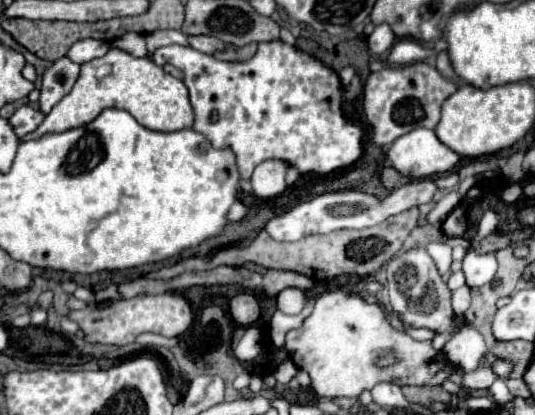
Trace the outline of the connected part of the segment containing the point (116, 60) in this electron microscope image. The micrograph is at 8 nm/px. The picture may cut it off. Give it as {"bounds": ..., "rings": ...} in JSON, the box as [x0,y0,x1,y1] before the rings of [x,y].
{"bounds":[22,46,194,140],"rings":[[[110,46],[110,50],[102,56],[102,58],[96,58],[96,60],[90,60],[86,64],[80,66],[80,78],[76,80],[76,86],[72,88],[72,92],[62,98],[54,108],[52,112],[44,118],[44,122],[28,136],[22,138],[28,140],[28,138],[40,138],[44,134],[50,134],[50,132],[64,132],[64,130],[70,130],[70,128],[78,128],[78,126],[86,126],[88,122],[92,122],[102,110],[106,108],[120,108],[120,110],[126,110],[130,112],[142,126],[150,128],[150,130],[158,130],[158,132],[174,132],[174,130],[182,130],[182,128],[190,128],[194,124],[194,112],[192,112],[192,106],[190,106],[190,100],[188,100],[188,88],[184,86],[182,80],[166,74],[160,66],[156,66],[152,60],[148,58],[136,58],[120,48],[114,48]]]}

